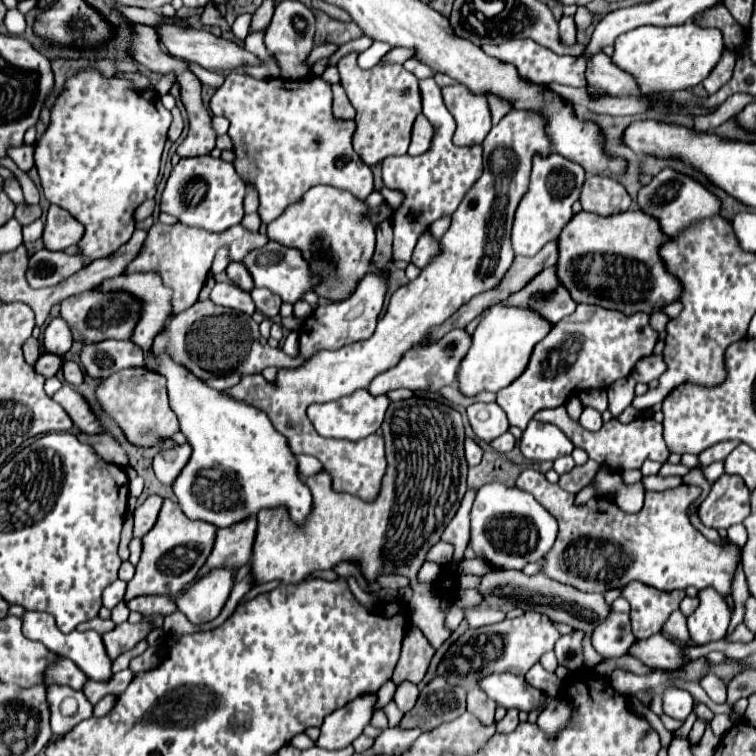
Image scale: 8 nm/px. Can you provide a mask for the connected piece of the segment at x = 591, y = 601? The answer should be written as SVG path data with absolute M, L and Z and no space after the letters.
M492 569L486 575L482 575L478 591L484 597L482 603L486 603L494 609L500 609L502 605L522 607L524 611L532 609L538 613L546 613L552 621L562 621L562 623L568 623L570 627L582 629L585 634L583 639L584 662L588 663L588 667L594 667L598 661L602 661L602 657L590 645L590 633L610 613L610 605L604 601L604 597L600 593L582 593L582 591L574 589L572 585L558 583L542 573L528 577L522 571L506 571L506 569Z

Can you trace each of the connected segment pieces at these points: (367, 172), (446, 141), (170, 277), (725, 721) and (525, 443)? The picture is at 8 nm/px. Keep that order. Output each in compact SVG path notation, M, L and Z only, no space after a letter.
M230 73L224 85L210 99L210 109L214 115L222 115L230 121L228 135L234 145L234 167L242 181L258 191L260 207L258 215L264 225L278 219L290 205L300 203L304 193L314 185L332 185L342 191L350 191L358 201L366 203L366 197L374 191L372 169L362 163L360 155L352 147L352 135L356 123L352 119L338 119L332 113L332 91L320 77L306 77L300 81L290 79L254 79L244 73Z
M434 79L420 81L422 91L422 113L428 117L428 121L434 125L436 133L432 139L432 145L426 153L418 157L402 155L402 157L386 157L382 163L382 177L384 185L390 189L400 189L406 195L406 201L398 211L392 215L394 225L394 261L406 261L410 263L412 251L416 245L418 235L428 229L438 217L454 213L456 207L462 203L464 195L470 191L470 187L478 181L482 175L482 147L456 147L452 143L456 123L450 111L444 105L442 91L436 85Z
M154 223L140 253L126 265L124 275L150 273L150 271L160 273L164 285L172 287L172 317L176 317L178 313L192 307L192 303L198 299L198 293L208 277L210 265L220 247L228 247L230 261L242 261L250 251L264 247L266 243L268 243L266 235L250 233L242 225L234 225L234 227L230 227L230 231L222 231L222 233L214 235L208 231L198 231L194 227L186 227L182 223L174 223L174 225Z
M717 714L710 722L713 733L722 738L733 726L729 716L726 714Z
M532 419L522 431L518 447L526 459L532 461L556 461L572 453L574 445L570 439L550 423L540 423Z

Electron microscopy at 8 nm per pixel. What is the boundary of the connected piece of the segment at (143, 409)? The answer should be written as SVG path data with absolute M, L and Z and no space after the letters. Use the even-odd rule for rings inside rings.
M122 369L98 383L96 399L102 407L102 411L106 411L108 415L116 415L116 417L112 417L114 423L118 423L122 427L126 439L136 447L154 447L156 443L166 441L174 433L180 431L178 417L168 405L166 379L162 375L156 375L154 371ZM106 383L108 383L108 397L106 397Z

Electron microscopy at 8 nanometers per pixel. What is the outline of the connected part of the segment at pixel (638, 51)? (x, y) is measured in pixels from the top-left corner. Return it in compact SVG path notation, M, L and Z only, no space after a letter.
M686 21L676 27L638 27L620 35L614 43L614 63L634 75L642 93L650 91L678 91L702 83L710 71L720 63L724 51L724 35L714 27L700 27Z

